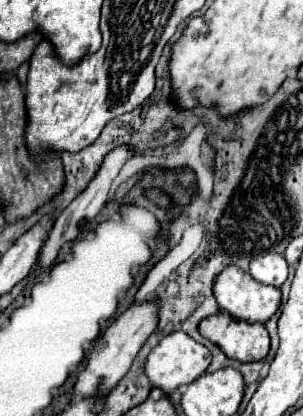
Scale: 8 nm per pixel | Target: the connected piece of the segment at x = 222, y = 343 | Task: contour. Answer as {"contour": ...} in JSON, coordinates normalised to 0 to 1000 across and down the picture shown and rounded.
{"contour":[[[749,752],[677,762],[657,776],[657,800],[710,825],[756,863],[815,873],[861,868],[888,844],[888,800],[855,776],[802,776]]]}

